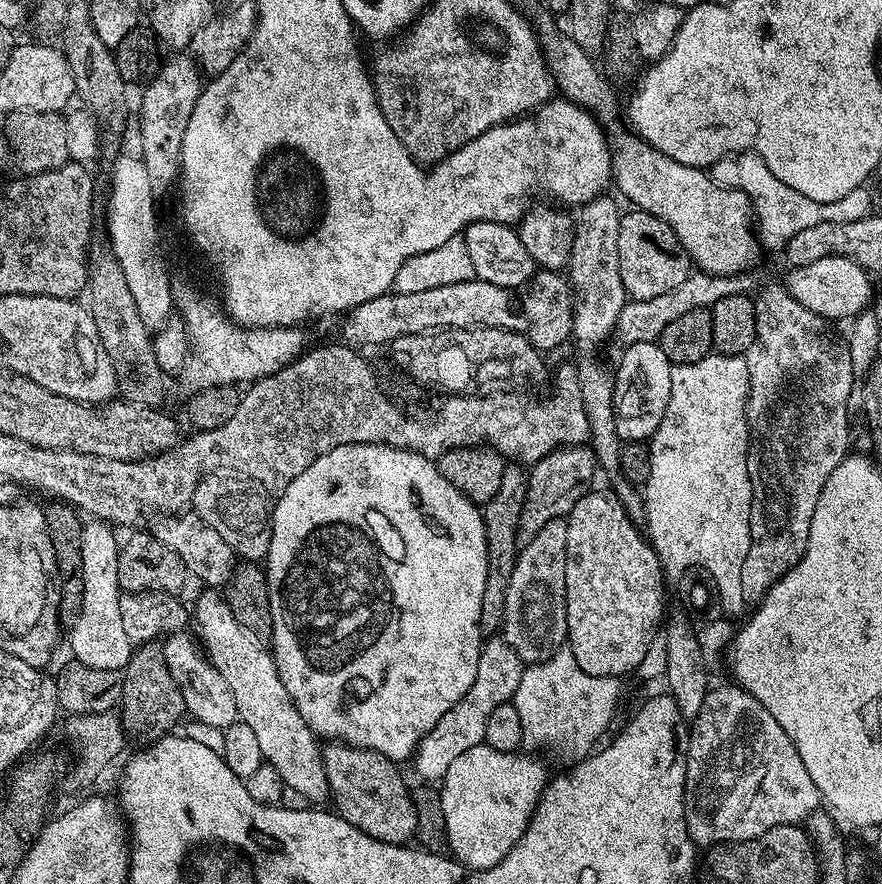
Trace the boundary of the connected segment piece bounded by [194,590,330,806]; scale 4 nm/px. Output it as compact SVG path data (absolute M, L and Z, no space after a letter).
M204 590L196 600L194 624L200 627L203 649L226 682L230 682L230 694L234 694L236 714L239 723L250 726L258 738L258 746L264 755L265 764L272 764L278 774L282 774L285 789L297 792L301 801L320 804L329 799L328 779L324 769L324 754L321 741L310 730L306 718L298 714L298 706L286 694L282 678L278 678L276 659L269 645L254 638L230 610L223 595L216 590Z

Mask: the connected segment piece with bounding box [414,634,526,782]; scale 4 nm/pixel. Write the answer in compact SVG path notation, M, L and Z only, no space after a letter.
M497 634L483 641L478 658L478 674L474 674L474 682L466 694L458 703L446 710L442 718L436 724L434 730L430 730L422 738L422 742L416 747L414 761L416 760L416 772L424 782L439 782L443 780L446 770L450 770L451 764L461 754L466 754L474 746L484 743L486 734L486 722L490 714L498 710L498 706L509 703L518 690L518 684L522 681L525 663L514 654L514 650L505 642L503 635Z

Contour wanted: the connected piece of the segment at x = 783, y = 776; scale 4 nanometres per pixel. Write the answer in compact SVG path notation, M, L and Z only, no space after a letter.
M727 682L721 688L709 687L706 702L696 715L688 738L688 761L684 783L684 813L690 838L698 846L731 844L738 840L753 840L766 830L783 824L800 824L807 821L821 807L822 801L814 778L810 778L794 742L778 726L774 714L735 682Z

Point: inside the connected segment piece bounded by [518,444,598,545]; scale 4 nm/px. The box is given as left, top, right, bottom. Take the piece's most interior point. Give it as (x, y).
(555, 483)

